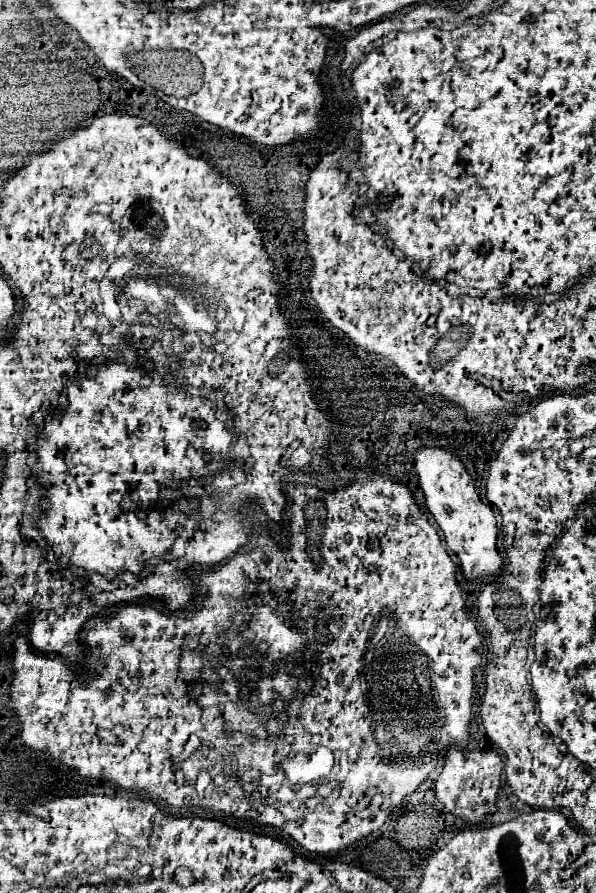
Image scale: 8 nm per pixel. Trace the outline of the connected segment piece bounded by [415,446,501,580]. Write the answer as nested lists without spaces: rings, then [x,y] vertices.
[[[421,446],[415,454],[415,470],[419,486],[425,494],[425,506],[445,534],[447,546],[457,554],[467,580],[477,580],[501,568],[501,554],[497,552],[497,520],[489,504],[483,504],[473,478],[465,470],[459,456],[445,448]]]

